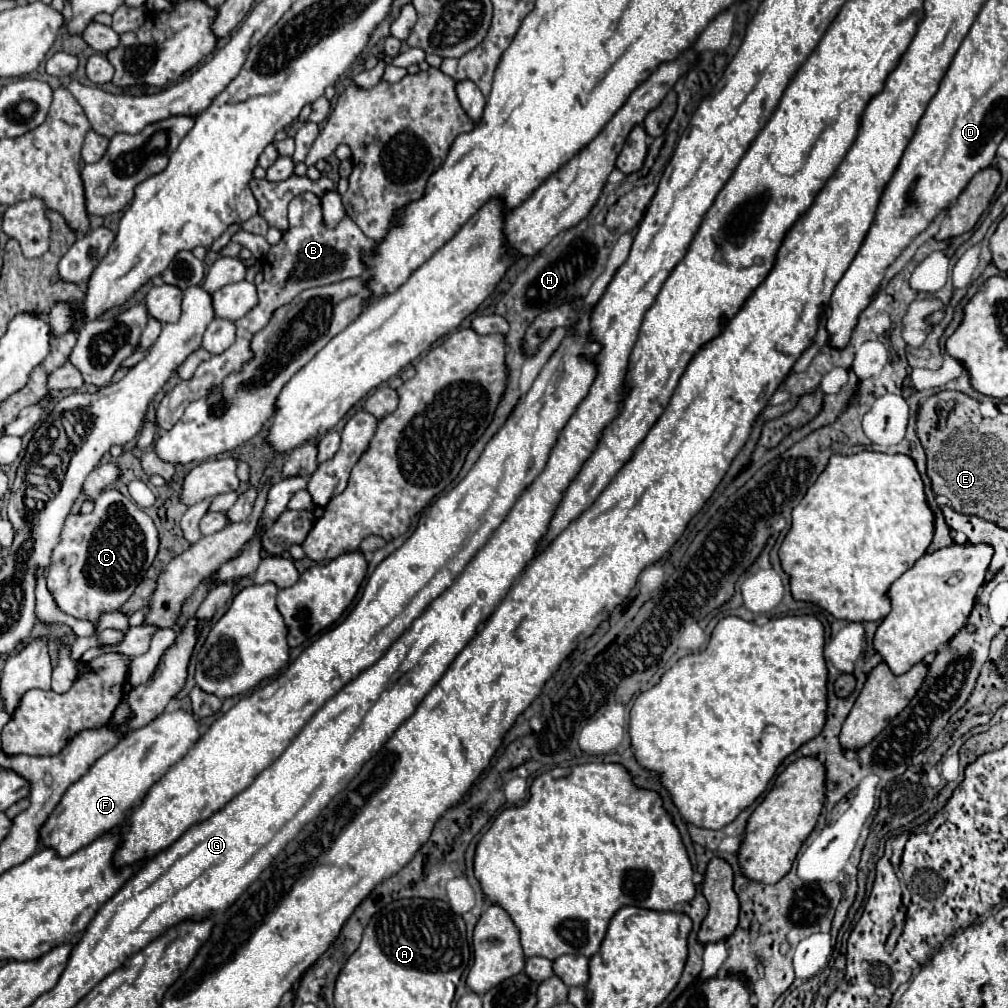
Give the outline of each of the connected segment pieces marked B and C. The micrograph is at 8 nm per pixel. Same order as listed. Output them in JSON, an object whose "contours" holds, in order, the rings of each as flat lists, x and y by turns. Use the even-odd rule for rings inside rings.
{"contours":[[[309,192,293,198,293,202,289,204,289,230,283,234,281,242,277,246,271,246,265,262,267,266,263,266,265,278,263,282,257,286,259,292,259,302,253,310,249,310,243,318,239,318,235,322,237,326,237,340,219,356,211,358,205,368,197,370,195,376,191,380,183,380,179,382,159,404,157,408,157,424,161,430,171,430,175,424,175,414,179,412,179,406,183,406,183,402,191,398,191,392,209,392,213,386,219,386,223,382,223,378,231,372,241,370,241,366,251,360,251,338,255,332,259,332,261,328,265,328,265,324,269,322,271,314,283,306,289,304,301,290,305,288,315,288,315,286,325,286,325,284,333,284,333,282,341,282,347,278,355,278,355,276,363,276,365,266,361,262,361,250,373,250,377,246,375,240,367,238,359,226,345,216,333,230,325,228,323,224,323,214,321,214,321,200]],[[107,488,99,494,95,510,91,514,69,514,61,534,61,542,55,546,51,556,51,568,47,572,47,590,53,594,55,604,61,612,77,618,97,622,101,614,115,612,133,594,143,578,143,570,151,566,159,550,159,534,153,520,119,490]]]}

